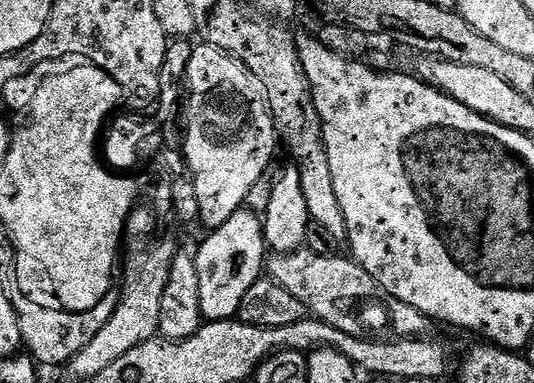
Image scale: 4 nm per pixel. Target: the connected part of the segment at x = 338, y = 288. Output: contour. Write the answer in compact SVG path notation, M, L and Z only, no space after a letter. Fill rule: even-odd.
M306 247L297 253L274 255L268 261L268 277L284 287L284 291L296 295L296 299L300 299L300 303L304 303L307 311L317 320L353 337L363 336L364 331L374 335L397 334L399 338L429 334L426 333L432 328L429 317L416 311L416 307L408 307L408 303L400 303L400 299L388 295L388 291L381 289L372 275L358 266L357 261L342 256L325 257L311 253Z

